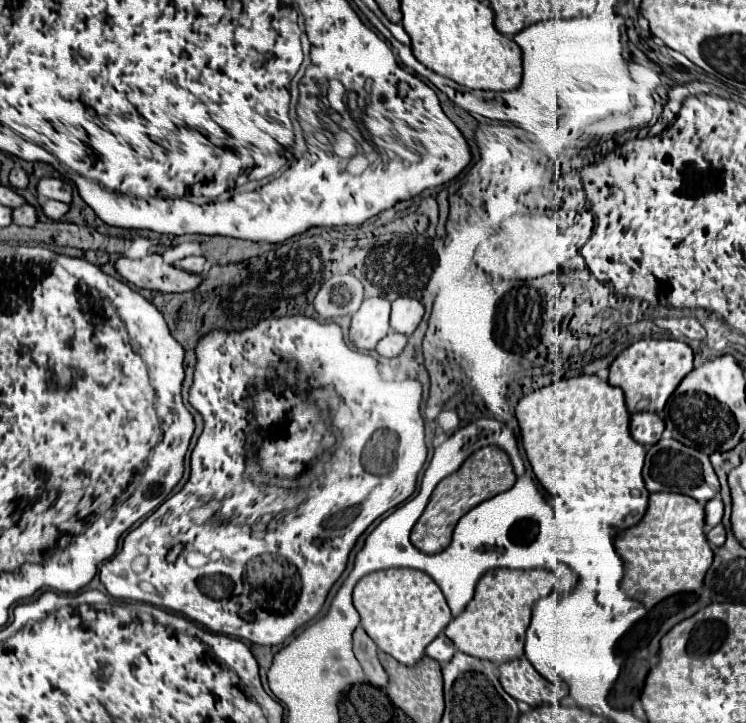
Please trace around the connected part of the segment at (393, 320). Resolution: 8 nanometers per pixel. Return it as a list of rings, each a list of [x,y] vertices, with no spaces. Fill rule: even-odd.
[[[398,298],[392,302],[390,312],[390,328],[398,334],[410,336],[420,324],[424,314],[424,306],[414,298]]]

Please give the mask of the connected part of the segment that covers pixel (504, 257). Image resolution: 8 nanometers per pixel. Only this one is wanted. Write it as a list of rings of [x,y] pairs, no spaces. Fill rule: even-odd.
[[[518,216],[506,220],[478,250],[476,264],[488,272],[508,280],[528,280],[556,272],[568,260],[568,244],[558,230],[558,222],[550,216]]]

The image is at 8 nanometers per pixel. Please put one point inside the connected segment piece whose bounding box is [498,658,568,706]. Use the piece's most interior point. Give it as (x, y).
(518, 678)

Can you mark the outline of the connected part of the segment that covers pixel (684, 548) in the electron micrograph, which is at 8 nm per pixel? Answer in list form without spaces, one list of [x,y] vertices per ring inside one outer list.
[[[656,492],[648,498],[648,512],[640,520],[640,524],[620,532],[614,538],[614,548],[624,562],[624,576],[620,588],[628,592],[630,598],[642,602],[646,608],[654,608],[660,600],[678,594],[678,592],[694,592],[700,588],[704,580],[704,572],[712,564],[712,548],[704,536],[704,506],[684,494],[674,492]]]

